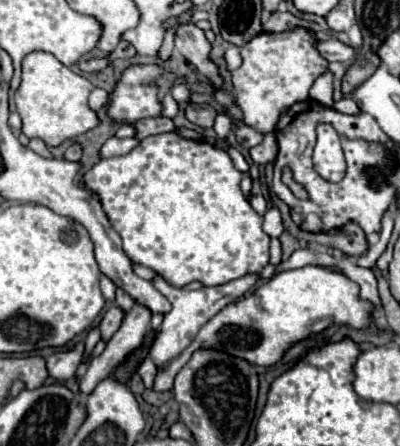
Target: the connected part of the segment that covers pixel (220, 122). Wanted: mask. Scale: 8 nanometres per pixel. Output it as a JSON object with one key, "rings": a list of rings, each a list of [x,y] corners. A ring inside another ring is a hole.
{"rings":[[[222,110],[216,118],[216,124],[214,124],[214,130],[218,134],[218,148],[228,148],[228,142],[226,142],[226,134],[230,132],[230,114],[228,110]]]}

